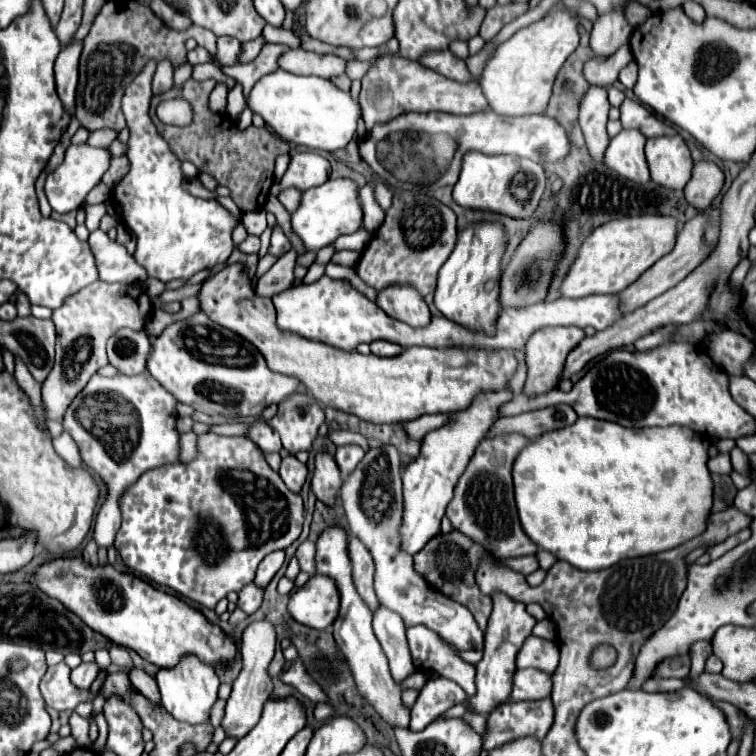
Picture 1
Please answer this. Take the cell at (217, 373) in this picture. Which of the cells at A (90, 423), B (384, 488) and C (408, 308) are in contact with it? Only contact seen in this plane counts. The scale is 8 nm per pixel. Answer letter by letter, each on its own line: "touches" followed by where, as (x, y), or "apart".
A: touches (162, 386)
B: apart
C: apart

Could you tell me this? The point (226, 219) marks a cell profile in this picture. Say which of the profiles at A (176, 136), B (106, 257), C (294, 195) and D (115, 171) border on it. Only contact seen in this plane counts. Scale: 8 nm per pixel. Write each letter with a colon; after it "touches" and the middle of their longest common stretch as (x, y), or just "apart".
A: touches (159, 133)
B: touches (140, 265)
C: apart
D: touches (126, 174)

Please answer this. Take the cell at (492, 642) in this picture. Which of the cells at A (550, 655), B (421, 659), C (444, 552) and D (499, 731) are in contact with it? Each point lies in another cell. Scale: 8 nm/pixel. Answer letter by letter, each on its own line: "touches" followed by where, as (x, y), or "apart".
A: touches (519, 651)
B: touches (474, 682)
C: touches (489, 613)
D: touches (498, 706)

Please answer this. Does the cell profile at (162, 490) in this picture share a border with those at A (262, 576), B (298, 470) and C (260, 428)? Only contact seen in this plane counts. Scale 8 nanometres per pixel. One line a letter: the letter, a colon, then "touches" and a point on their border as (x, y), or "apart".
A: touches (263, 559)
B: touches (287, 486)
C: touches (255, 444)

